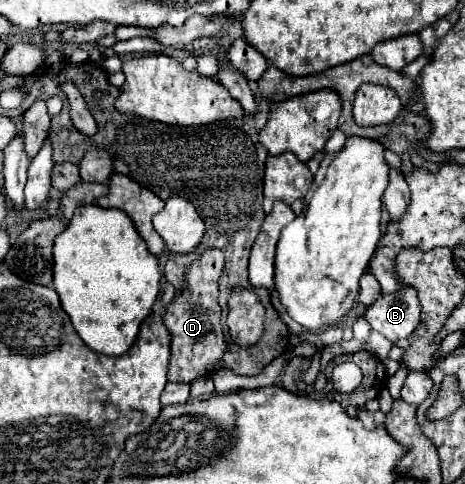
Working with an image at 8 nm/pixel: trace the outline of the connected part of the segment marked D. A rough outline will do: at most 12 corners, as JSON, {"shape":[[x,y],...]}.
{"shape":[[207,250],[163,316],[169,382],[209,376],[223,352],[219,276]]}

